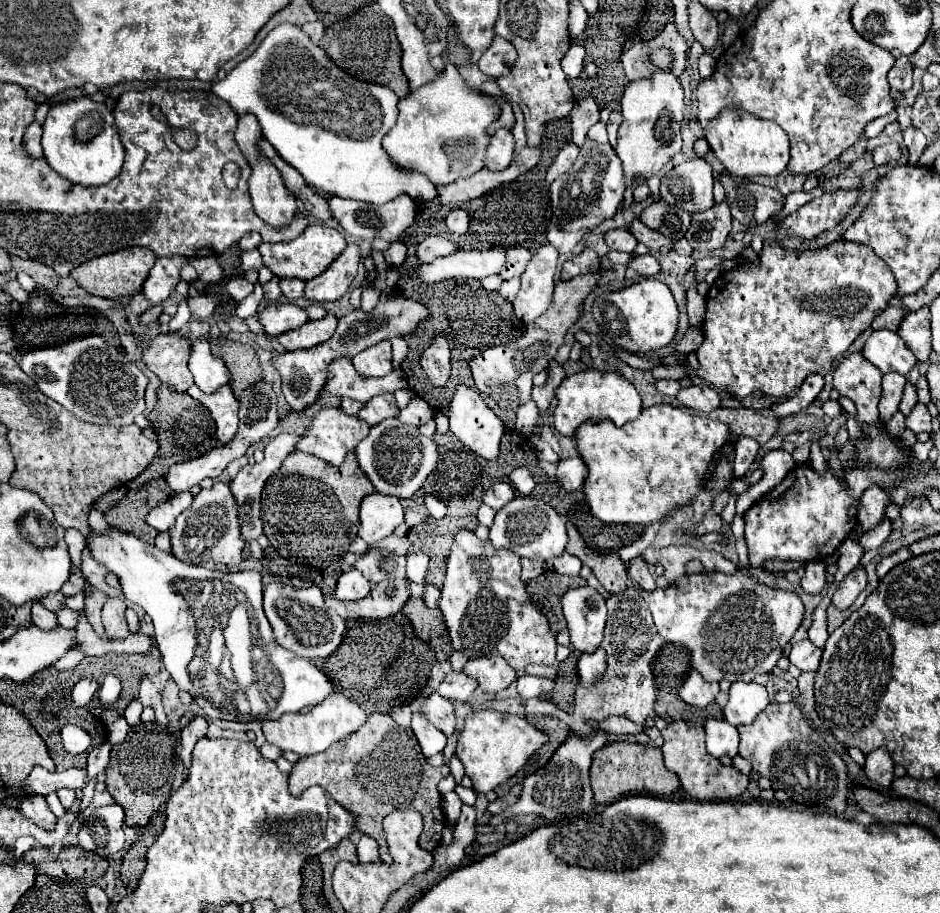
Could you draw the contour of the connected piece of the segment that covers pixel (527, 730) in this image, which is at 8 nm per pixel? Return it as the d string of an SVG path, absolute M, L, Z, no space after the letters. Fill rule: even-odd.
M479 711L465 719L465 727L461 731L455 755L465 765L465 773L471 777L473 789L477 793L487 795L497 785L513 777L545 741L547 737L519 715L499 711Z

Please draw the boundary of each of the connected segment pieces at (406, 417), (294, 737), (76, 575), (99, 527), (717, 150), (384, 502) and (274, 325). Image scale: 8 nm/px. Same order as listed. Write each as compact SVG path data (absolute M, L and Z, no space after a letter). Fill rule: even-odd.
M415 397L405 409L399 411L397 419L401 423L409 423L409 425L417 425L419 427L419 425L423 425L423 423L433 419L433 409L423 399Z
M335 693L307 713L287 713L277 721L263 721L263 733L271 745L307 757L325 751L331 743L347 737L351 731L357 731L365 719L367 713L355 701L349 701L343 693Z
M73 571L69 581L63 585L61 593L71 597L71 595L77 595L77 593L83 593L83 589L85 589L85 577L83 577L83 573L81 571Z
M95 507L89 511L89 525L97 533L103 533L107 529L107 521L103 519L103 513L99 513L99 509L95 509Z
M723 109L705 129L705 139L709 141L715 157L725 165L725 169L735 177L755 177L767 175L777 177L785 171L789 163L789 139L787 133L771 121L761 121L745 111Z
M375 491L361 501L359 519L359 537L373 545L381 537L391 535L393 529L403 523L403 507L397 497Z
M269 303L263 311L257 313L259 323L263 325L267 335L287 333L307 321L307 313L293 303Z

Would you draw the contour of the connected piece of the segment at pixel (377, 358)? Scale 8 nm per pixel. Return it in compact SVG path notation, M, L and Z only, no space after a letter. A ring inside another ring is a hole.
M383 341L367 351L361 351L353 357L353 365L361 375L367 377L385 377L393 371L391 367L391 343Z

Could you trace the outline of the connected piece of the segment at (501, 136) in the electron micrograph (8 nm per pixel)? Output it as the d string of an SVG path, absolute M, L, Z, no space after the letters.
M499 129L495 135L491 135L487 153L485 153L485 167L489 171L503 171L509 167L513 157L513 135L509 129Z

